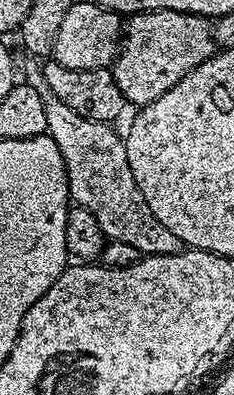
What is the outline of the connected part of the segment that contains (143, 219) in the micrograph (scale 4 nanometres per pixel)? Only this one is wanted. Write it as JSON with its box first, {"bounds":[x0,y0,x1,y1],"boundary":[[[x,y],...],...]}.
{"bounds":[23,66,183,256],"boundary":[[[40,66],[23,71],[24,82],[31,84],[43,97],[47,109],[47,134],[59,145],[59,151],[69,174],[69,193],[72,202],[87,209],[99,221],[101,230],[110,240],[127,245],[135,245],[142,256],[178,255],[183,244],[167,225],[163,225],[151,213],[127,161],[125,140],[108,123],[88,119],[75,113],[71,105],[63,105],[59,97],[47,85],[44,70]]]}

